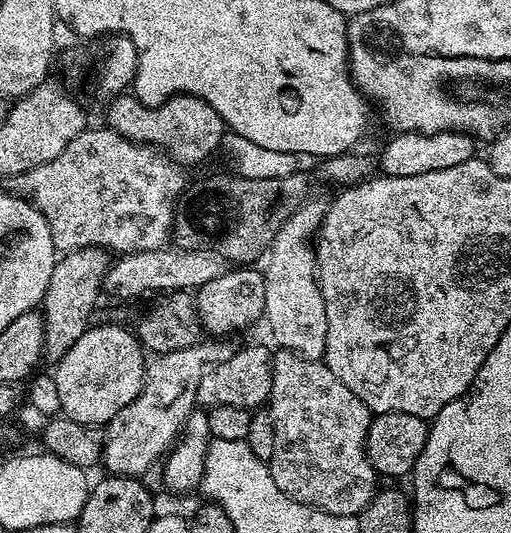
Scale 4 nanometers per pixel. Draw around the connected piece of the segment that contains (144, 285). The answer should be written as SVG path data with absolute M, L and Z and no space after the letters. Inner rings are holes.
M147 247L119 256L106 272L103 290L114 297L138 297L152 289L190 289L197 291L204 283L220 279L228 268L228 263L215 252L199 249L169 247Z

